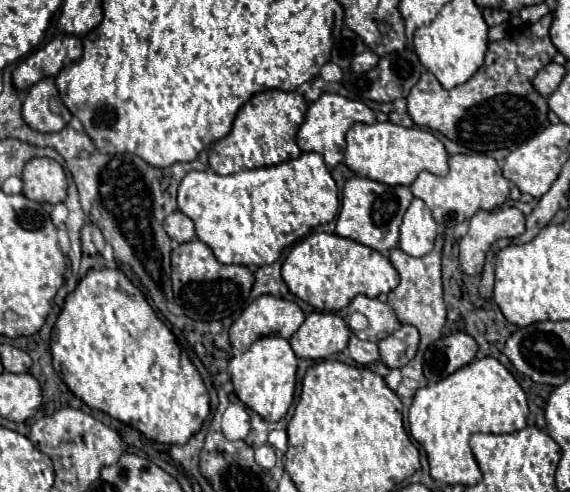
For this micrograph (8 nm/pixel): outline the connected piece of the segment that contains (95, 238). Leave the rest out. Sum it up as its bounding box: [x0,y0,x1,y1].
[80,222,104,254]

